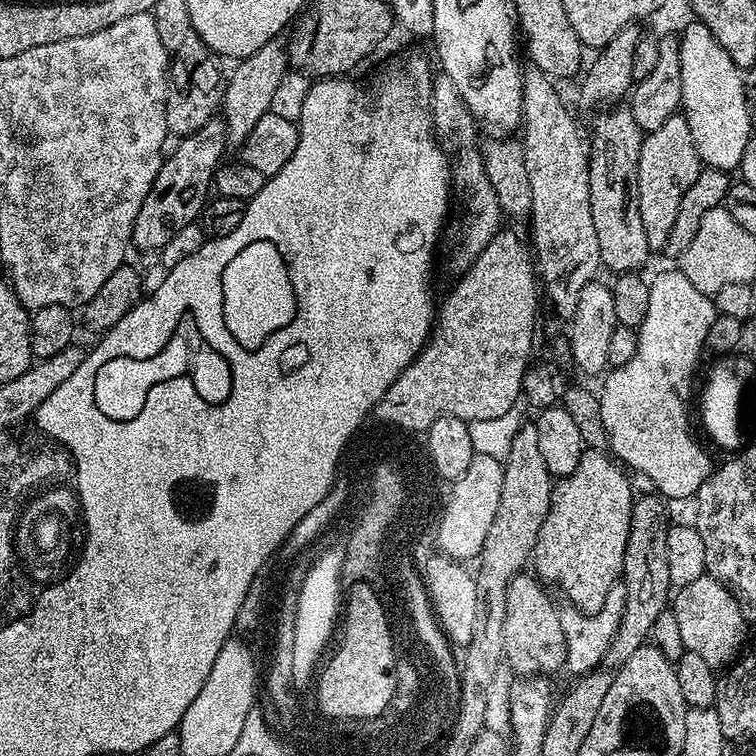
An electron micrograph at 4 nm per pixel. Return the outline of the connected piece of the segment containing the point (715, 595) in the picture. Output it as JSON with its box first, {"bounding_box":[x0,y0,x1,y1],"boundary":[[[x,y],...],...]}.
{"bounding_box":[670,574,745,670],"boundary":[[[706,574],[698,578],[698,582],[690,582],[690,586],[679,589],[671,601],[670,610],[678,620],[684,650],[698,654],[705,662],[710,662],[712,668],[720,670],[731,665],[745,647],[744,611],[740,609],[730,590],[710,575]]]}

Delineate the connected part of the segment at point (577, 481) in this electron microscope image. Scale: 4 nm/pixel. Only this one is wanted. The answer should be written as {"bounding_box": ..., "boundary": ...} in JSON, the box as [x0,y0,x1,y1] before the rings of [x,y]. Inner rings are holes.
{"bounding_box":[535,450,634,612],"boundary":[[[586,450],[574,474],[555,481],[548,513],[538,530],[535,575],[545,585],[561,588],[564,600],[580,612],[601,610],[606,594],[621,579],[634,501],[627,475],[611,455]]]}

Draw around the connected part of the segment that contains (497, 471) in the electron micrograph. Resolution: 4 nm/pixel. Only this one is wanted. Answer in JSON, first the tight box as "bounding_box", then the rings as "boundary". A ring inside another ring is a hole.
{"bounding_box":[434,454,504,562],"boundary":[[[475,454],[470,462],[470,470],[462,474],[460,480],[453,483],[453,492],[443,501],[444,513],[434,528],[436,544],[441,553],[452,560],[461,562],[475,561],[483,550],[486,534],[493,525],[494,514],[497,513],[502,491],[504,465],[498,458],[490,458],[486,454]]]}

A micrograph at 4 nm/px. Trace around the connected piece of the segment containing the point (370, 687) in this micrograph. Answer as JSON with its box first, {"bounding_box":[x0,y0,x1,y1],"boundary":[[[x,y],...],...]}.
{"bounding_box":[314,588,392,720],"boundary":[[[351,588],[346,592],[346,599],[342,604],[342,628],[344,633],[340,636],[340,645],[332,657],[327,657],[328,665],[321,667],[314,684],[314,691],[318,701],[318,708],[325,716],[335,716],[340,720],[368,720],[374,712],[380,712],[381,706],[386,702],[388,691],[392,688],[390,678],[390,657],[392,644],[388,644],[388,628],[384,628],[384,612],[381,601],[368,592],[368,588]]]}

